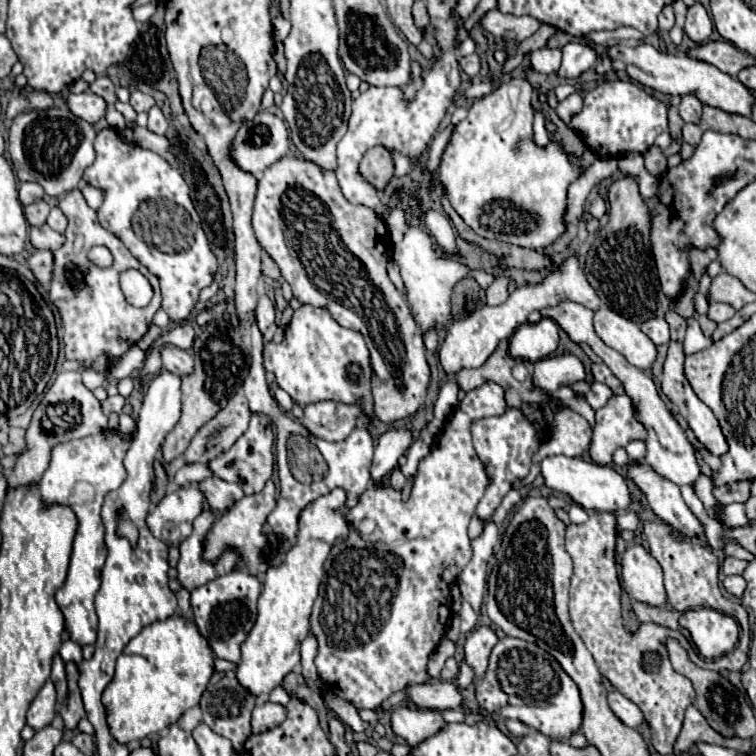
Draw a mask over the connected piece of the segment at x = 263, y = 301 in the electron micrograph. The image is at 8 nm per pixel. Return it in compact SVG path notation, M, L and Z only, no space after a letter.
M261 289L259 295L259 307L257 307L257 325L261 331L265 331L269 325L275 323L275 305L269 299L269 295Z

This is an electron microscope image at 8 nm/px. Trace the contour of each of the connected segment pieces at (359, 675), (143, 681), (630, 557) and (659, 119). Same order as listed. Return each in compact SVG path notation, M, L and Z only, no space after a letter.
M485 383L469 391L445 425L437 445L419 461L407 503L403 503L401 495L389 485L371 485L359 497L359 503L347 511L347 521L361 539L347 539L331 549L325 561L325 581L311 613L311 633L319 641L319 655L315 659L319 677L337 697L349 701L355 709L377 709L409 683L429 681L425 665L447 629L451 615L447 603L449 589L459 579L457 573L461 573L471 559L467 527L488 484L485 467L481 467L471 441L471 421L473 415L477 415L477 419L496 416L505 409L501 385Z
M173 615L165 621L155 621L143 627L143 631L135 635L119 655L117 667L115 667L115 679L109 683L107 691L103 693L103 703L107 707L107 721L113 737L119 743L135 743L135 741L141 741L143 737L149 737L167 729L187 709L199 703L213 673L215 673L215 653L209 647L207 639L197 629L193 619L187 619L183 615Z
M641 545L627 547L621 557L621 575L631 599L653 607L663 607L667 603L663 569Z
M603 81L585 93L581 111L571 117L567 127L575 131L585 147L599 157L619 159L627 153L645 153L655 137L667 131L667 105L631 81Z

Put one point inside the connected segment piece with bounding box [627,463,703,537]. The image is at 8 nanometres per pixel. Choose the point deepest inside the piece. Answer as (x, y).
(664, 497)

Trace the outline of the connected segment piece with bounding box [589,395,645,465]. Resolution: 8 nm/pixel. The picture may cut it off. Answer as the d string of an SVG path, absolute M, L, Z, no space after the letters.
M613 395L605 407L595 413L597 425L589 455L599 465L609 465L617 447L625 447L631 439L645 439L645 429L633 417L631 399L627 395Z

